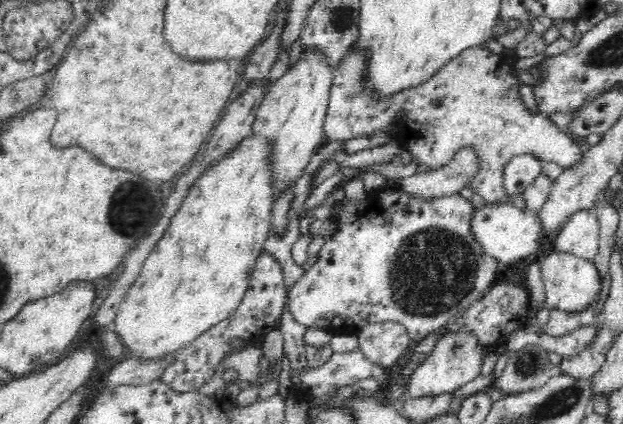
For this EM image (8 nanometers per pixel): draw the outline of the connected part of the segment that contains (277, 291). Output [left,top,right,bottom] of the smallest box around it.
[161,250,286,392]

